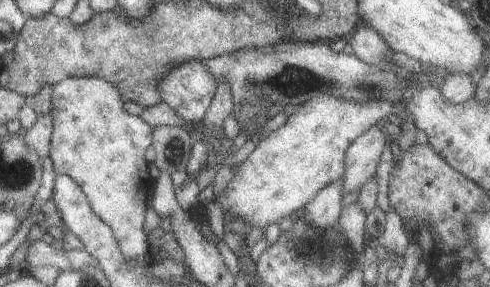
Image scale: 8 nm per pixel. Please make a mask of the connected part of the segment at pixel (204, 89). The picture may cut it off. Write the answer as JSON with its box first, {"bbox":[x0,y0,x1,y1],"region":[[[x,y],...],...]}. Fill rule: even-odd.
{"bbox":[155,60,218,125],"region":[[[189,60],[175,66],[167,75],[162,77],[155,91],[171,109],[177,112],[189,124],[200,125],[210,103],[215,97],[218,81],[209,73],[201,60]]]}

